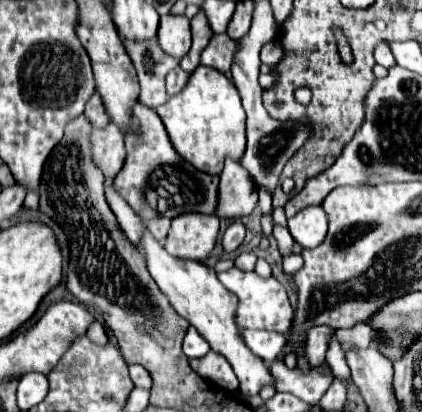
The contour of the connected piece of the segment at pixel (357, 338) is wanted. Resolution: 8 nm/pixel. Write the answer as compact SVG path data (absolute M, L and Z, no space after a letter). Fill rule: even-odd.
M361 322L361 324L355 324L353 328L337 330L337 336L343 342L343 346L359 346L359 348L365 348L371 342L371 326L367 326L365 322Z

